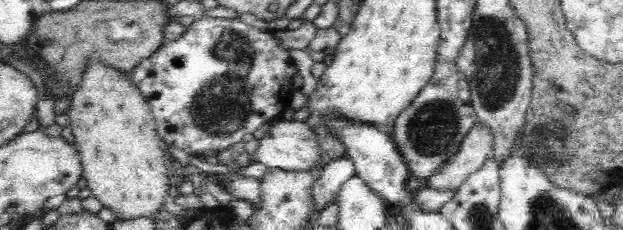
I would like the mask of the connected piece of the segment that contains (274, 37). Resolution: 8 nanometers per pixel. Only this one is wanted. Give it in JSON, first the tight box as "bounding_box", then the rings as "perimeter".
{"bounding_box":[128,16,317,155],"perimeter":[[[203,16],[185,27],[178,39],[163,42],[152,56],[142,60],[128,81],[148,102],[163,144],[173,144],[197,155],[216,154],[242,142],[246,133],[253,134],[265,122],[279,119],[290,107],[294,92],[293,82],[286,73],[292,65],[290,53],[307,49],[316,31],[317,27],[310,20],[304,20],[296,30],[264,32],[242,20]]]}

